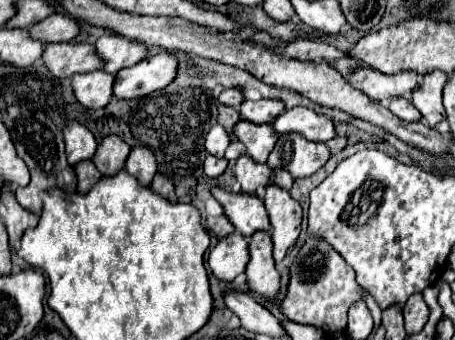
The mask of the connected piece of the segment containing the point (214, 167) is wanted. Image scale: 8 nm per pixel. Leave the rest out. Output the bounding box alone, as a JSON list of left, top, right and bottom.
[204,156,228,178]

